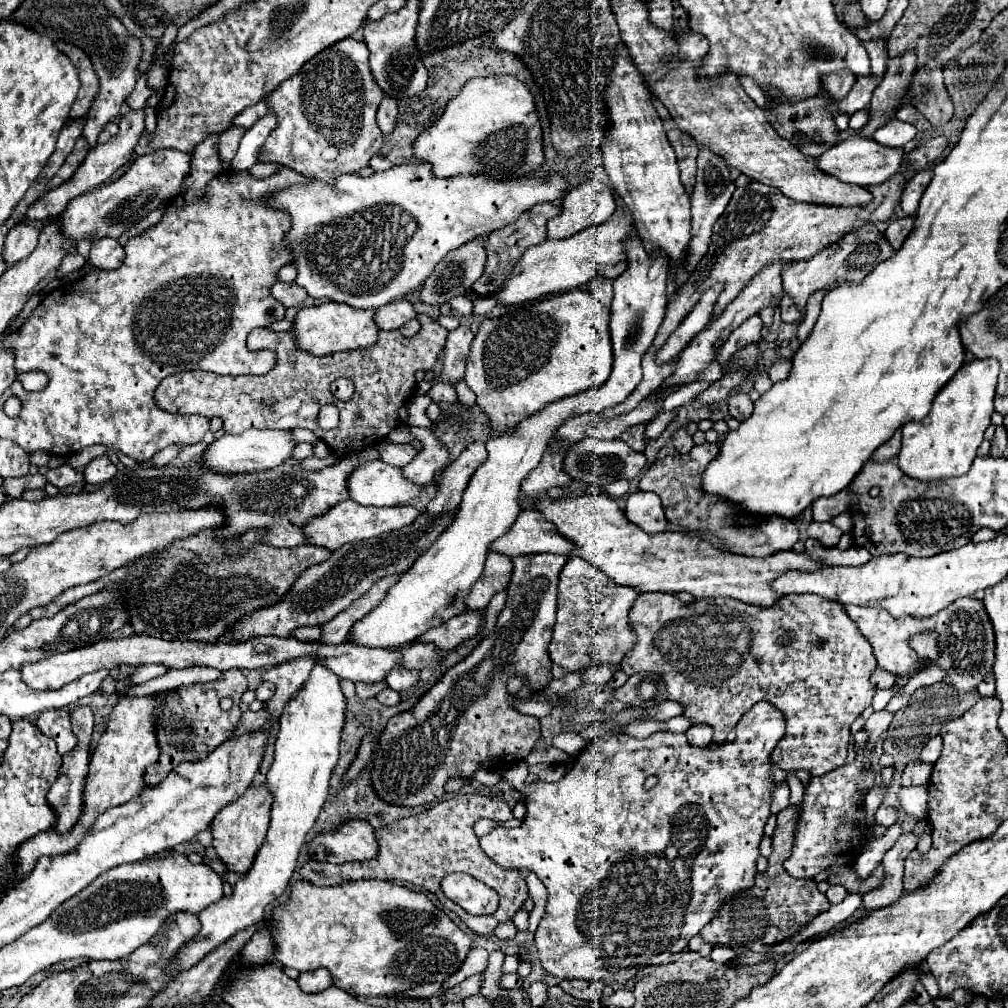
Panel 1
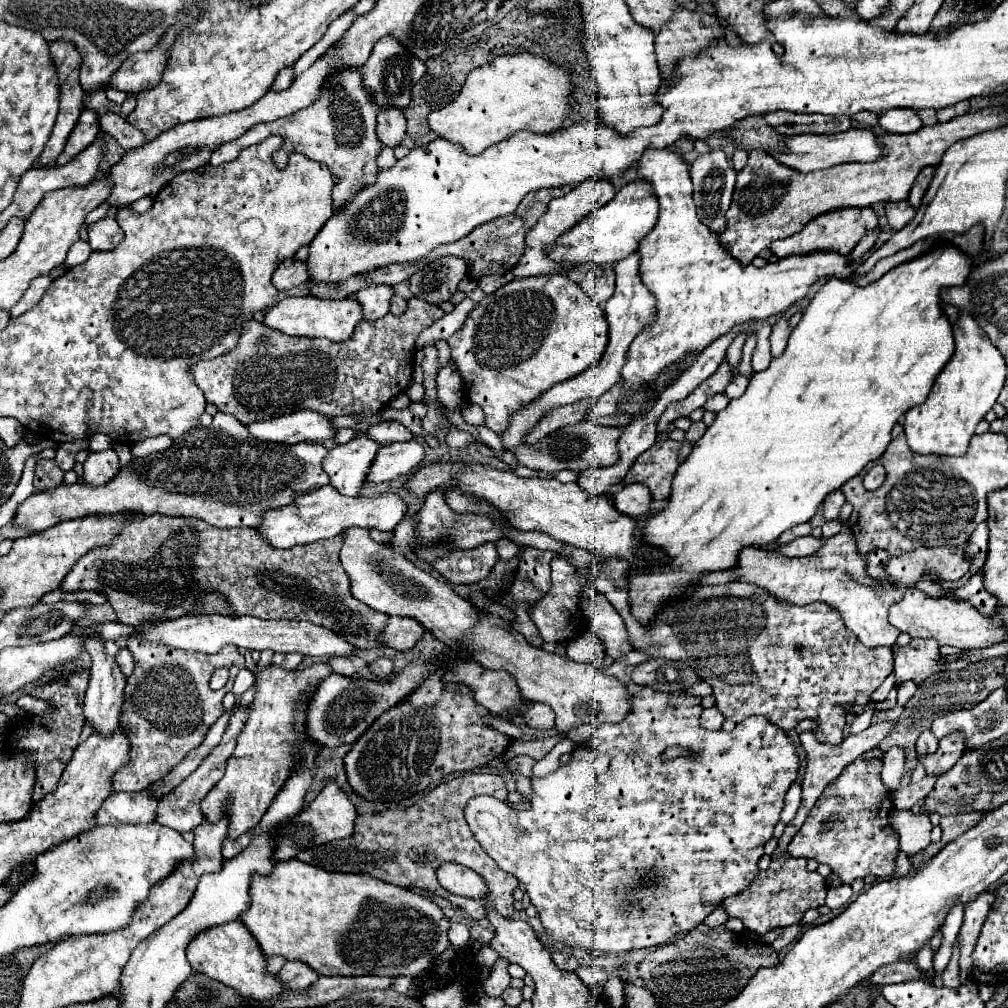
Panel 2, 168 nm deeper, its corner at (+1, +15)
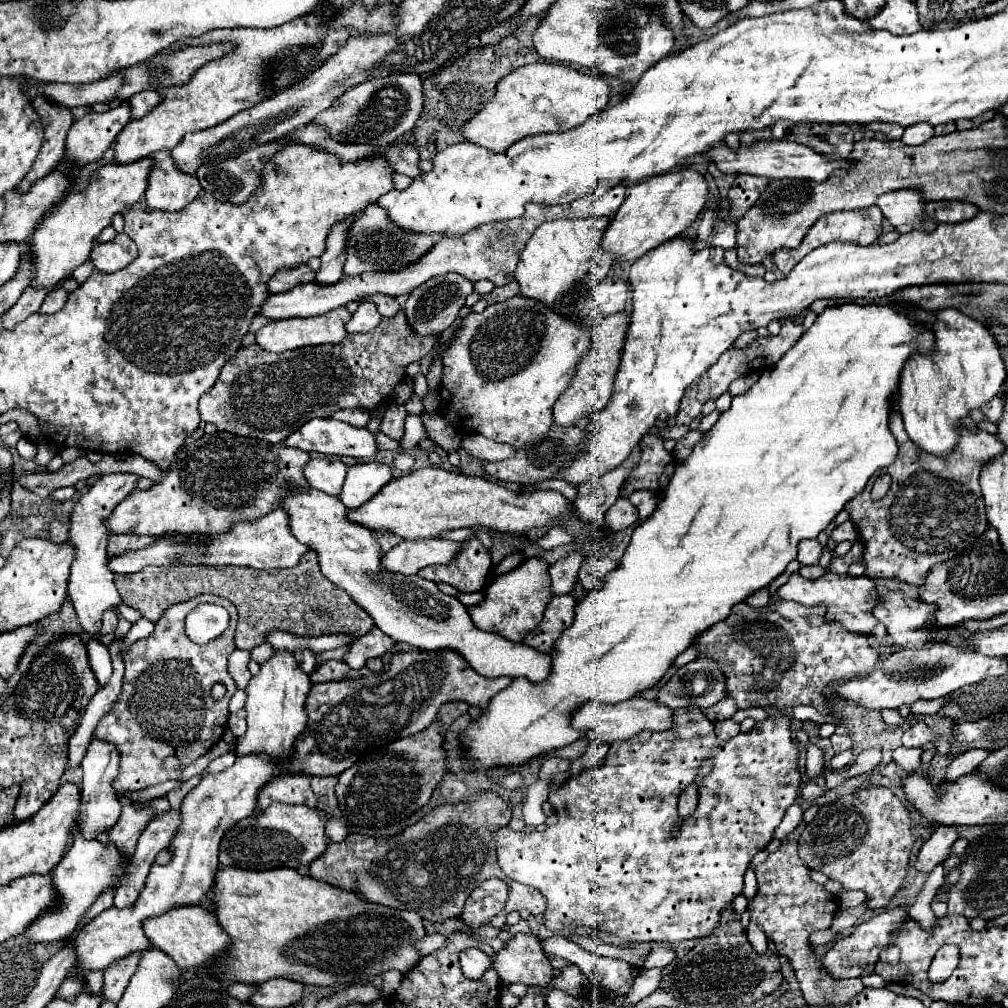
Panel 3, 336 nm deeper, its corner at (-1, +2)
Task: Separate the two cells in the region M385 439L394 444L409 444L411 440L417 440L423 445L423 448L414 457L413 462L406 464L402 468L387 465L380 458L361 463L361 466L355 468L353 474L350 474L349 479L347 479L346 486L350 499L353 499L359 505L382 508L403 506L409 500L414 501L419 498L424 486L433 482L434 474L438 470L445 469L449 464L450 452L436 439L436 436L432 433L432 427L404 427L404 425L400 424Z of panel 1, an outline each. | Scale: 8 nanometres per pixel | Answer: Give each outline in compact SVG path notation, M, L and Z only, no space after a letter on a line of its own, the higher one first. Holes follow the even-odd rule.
M400 424L385 439L394 444L409 444L411 440L417 440L423 445L422 451L418 452L413 462L401 468L403 478L412 481L414 485L424 488L433 482L438 470L445 469L449 464L450 452L436 439L432 427L404 427Z
M384 461L361 463L347 479L350 499L362 506L393 507L419 498L423 487L404 479L401 468Z

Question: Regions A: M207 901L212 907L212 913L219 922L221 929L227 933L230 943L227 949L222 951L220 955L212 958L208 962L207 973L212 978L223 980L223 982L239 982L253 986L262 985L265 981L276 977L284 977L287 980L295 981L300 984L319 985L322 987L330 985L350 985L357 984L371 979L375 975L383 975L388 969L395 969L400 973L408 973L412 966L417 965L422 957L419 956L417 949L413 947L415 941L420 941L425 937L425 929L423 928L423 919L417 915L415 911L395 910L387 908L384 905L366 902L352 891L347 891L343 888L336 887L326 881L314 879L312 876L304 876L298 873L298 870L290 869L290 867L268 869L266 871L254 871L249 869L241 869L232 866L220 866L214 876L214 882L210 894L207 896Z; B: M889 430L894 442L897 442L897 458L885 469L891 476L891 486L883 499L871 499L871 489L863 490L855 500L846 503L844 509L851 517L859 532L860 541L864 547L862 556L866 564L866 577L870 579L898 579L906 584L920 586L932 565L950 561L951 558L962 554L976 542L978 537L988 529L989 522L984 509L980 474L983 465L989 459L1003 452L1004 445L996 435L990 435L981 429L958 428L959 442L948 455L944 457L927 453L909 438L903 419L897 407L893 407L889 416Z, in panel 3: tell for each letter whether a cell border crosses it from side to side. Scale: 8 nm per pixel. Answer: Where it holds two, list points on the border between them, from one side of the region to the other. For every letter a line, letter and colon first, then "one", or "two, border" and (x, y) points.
A: one
B: one

